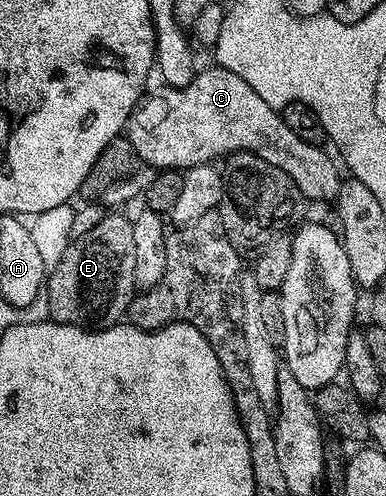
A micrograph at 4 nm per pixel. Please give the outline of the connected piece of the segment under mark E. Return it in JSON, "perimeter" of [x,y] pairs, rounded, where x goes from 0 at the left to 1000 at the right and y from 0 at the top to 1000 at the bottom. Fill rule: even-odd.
{"perimeter":[[[316,429],[267,431],[249,456],[174,496],[166,518],[137,532],[114,571],[114,603],[130,617],[127,641],[215,663],[293,659],[324,637],[352,593],[342,540],[352,492],[342,448]],[[140,546],[140,548],[135,548]]]}

